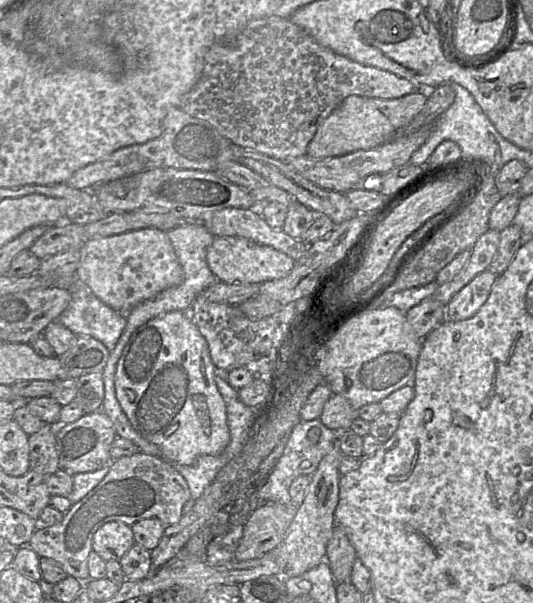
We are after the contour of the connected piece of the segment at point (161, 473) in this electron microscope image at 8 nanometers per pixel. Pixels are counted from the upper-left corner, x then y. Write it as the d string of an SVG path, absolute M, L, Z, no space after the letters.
M137 452L130 456L122 456L114 461L111 461L110 470L107 475L103 478L103 480L93 489L91 490L85 497L83 497L80 501L73 504L70 509L65 513L64 518L61 522L51 525L51 526L39 526L38 519L38 528L32 535L29 544L31 549L33 549L39 557L46 557L55 560L58 562L67 575L75 577L80 581L89 580L89 570L88 570L88 557L92 551L92 542L93 536L95 532L101 527L103 524L111 521L120 521L129 526L132 526L134 523L148 518L158 518L161 520L166 526L173 525L179 522L182 517L182 507L188 501L190 497L189 487L186 480L182 477L182 475L176 470L174 465L165 459L162 459L159 456L152 456L149 454L145 454L143 452Z

